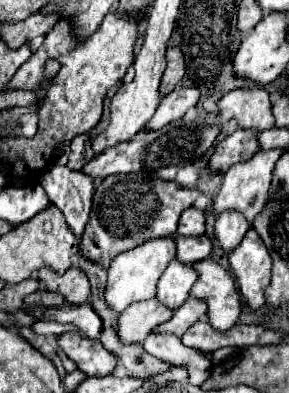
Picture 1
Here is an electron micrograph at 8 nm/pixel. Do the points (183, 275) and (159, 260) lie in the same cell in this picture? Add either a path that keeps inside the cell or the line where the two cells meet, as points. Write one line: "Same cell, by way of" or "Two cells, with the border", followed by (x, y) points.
Two cells, with the border (156, 298), (156, 289), (159, 278), (161, 278), (163, 272), (167, 269), (167, 266), (169, 266), (171, 260), (176, 259)

